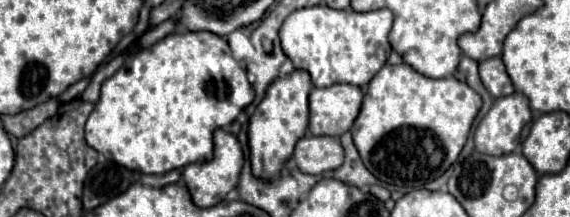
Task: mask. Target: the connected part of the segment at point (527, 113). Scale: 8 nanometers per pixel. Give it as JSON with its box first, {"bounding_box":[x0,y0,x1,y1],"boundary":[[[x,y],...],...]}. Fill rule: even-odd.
{"bounding_box":[475,93,533,155],"boundary":[[[523,93],[495,99],[491,111],[475,129],[475,149],[489,155],[505,155],[521,143],[523,127],[533,119],[529,99]]]}

